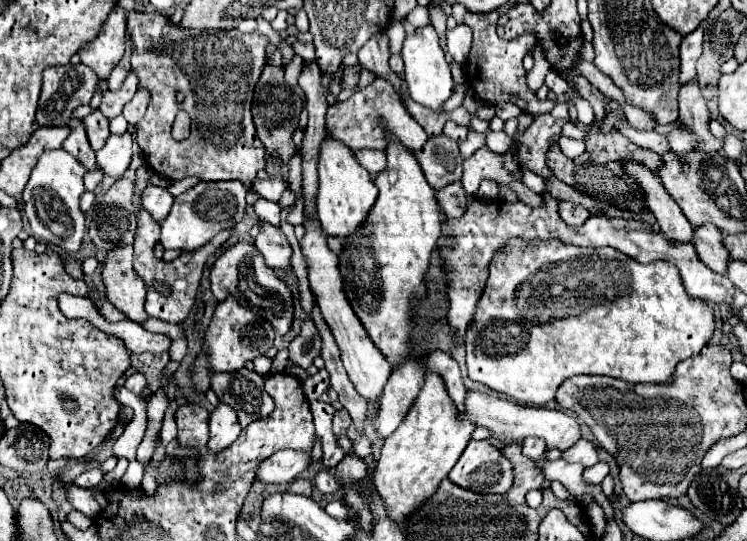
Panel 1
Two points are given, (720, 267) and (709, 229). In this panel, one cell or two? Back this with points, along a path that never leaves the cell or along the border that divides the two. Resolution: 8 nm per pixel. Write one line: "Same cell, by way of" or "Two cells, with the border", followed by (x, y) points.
Same cell, by way of (716, 248)

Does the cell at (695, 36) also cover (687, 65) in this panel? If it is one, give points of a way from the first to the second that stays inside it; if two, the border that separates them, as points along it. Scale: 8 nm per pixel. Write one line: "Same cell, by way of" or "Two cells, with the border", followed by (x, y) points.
Same cell, by way of (693, 51)

